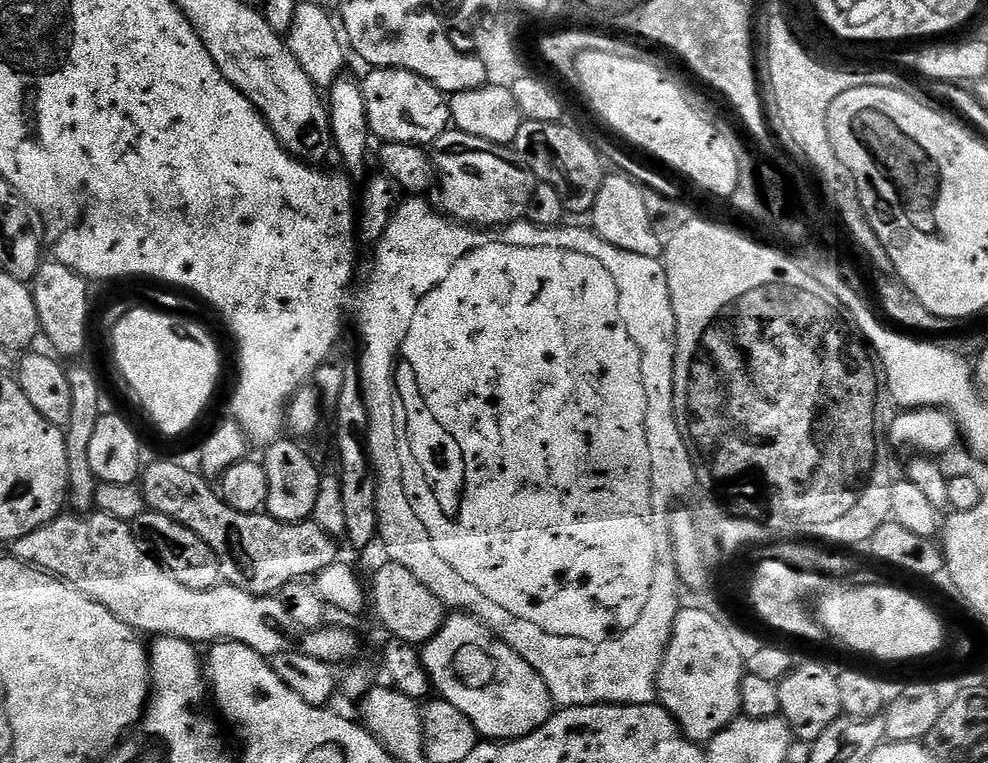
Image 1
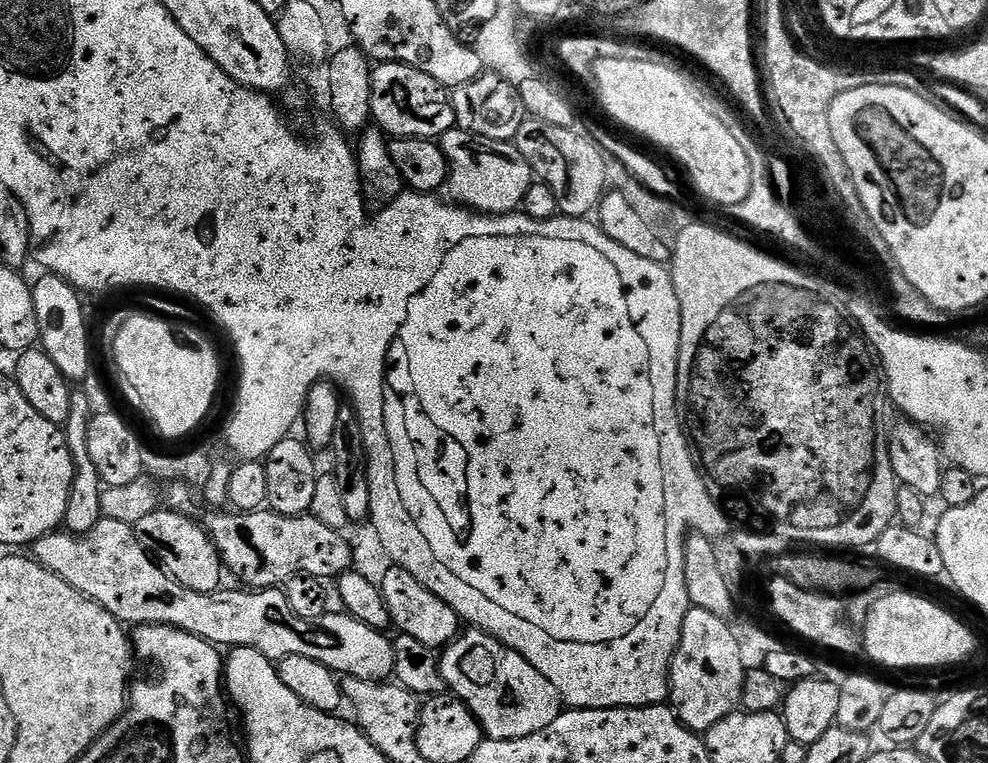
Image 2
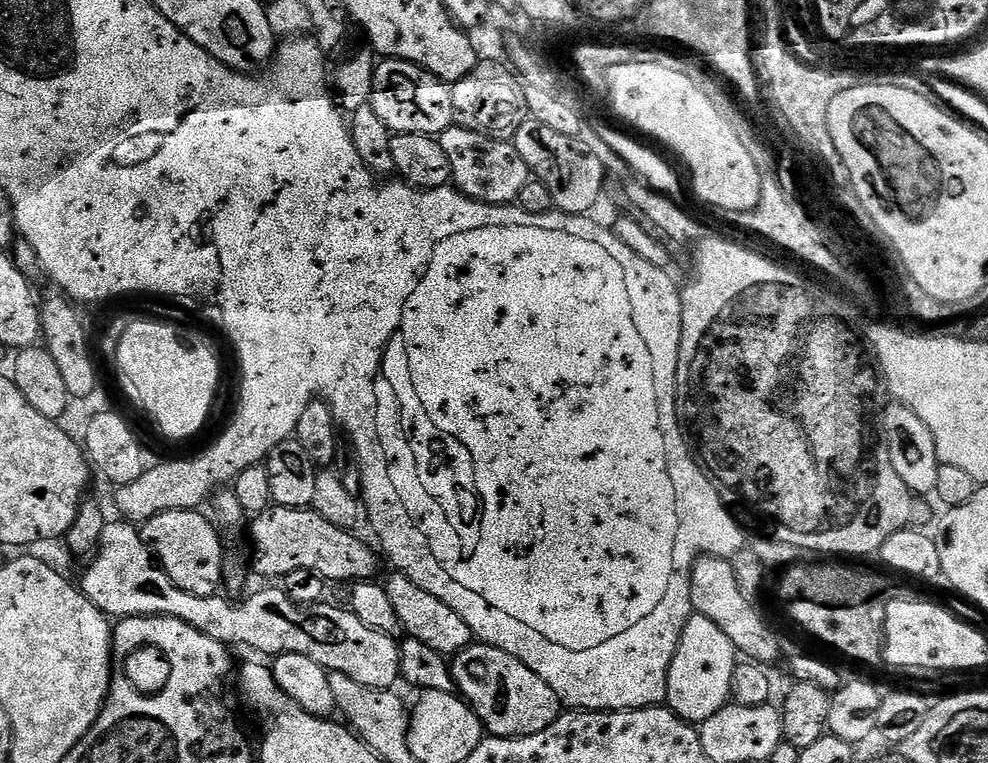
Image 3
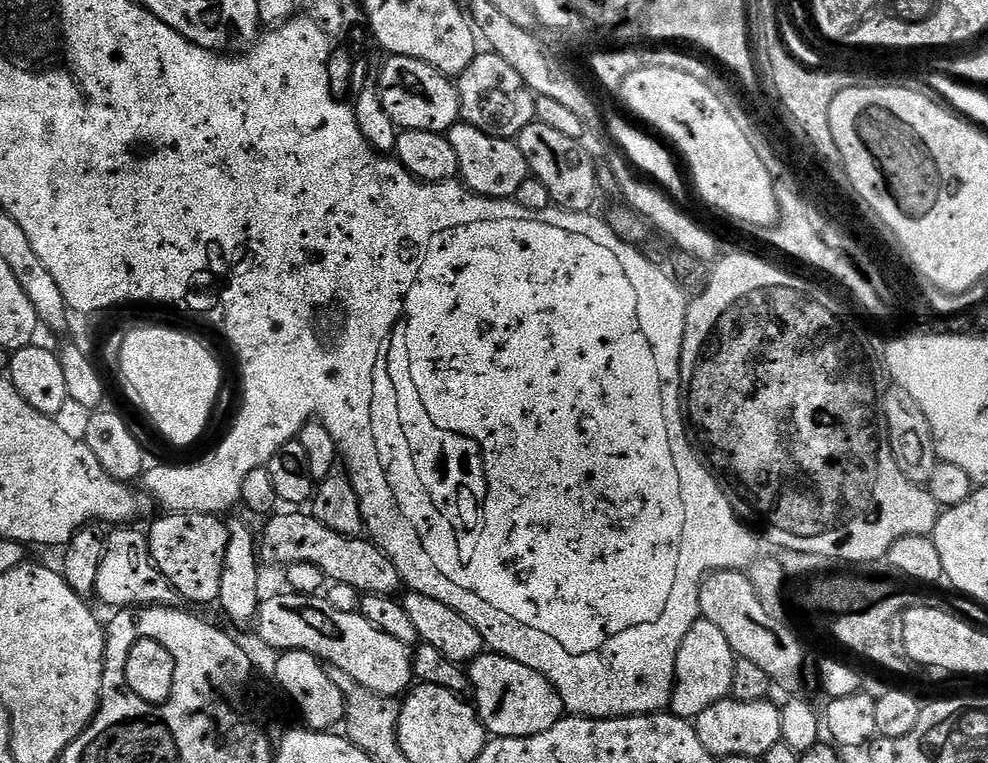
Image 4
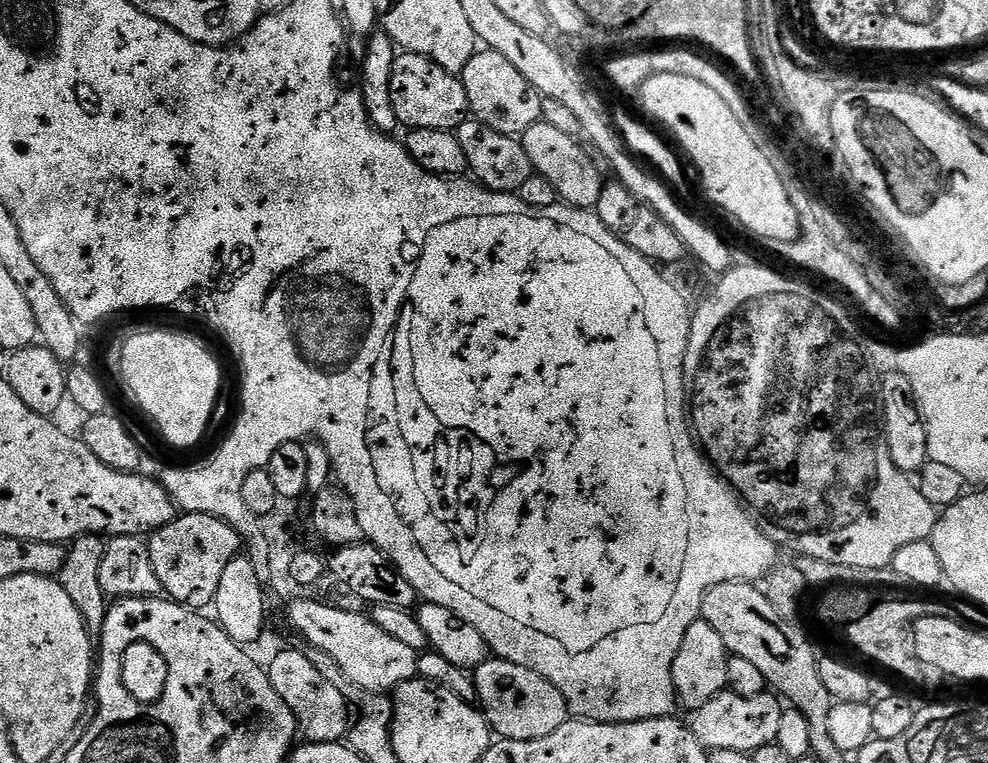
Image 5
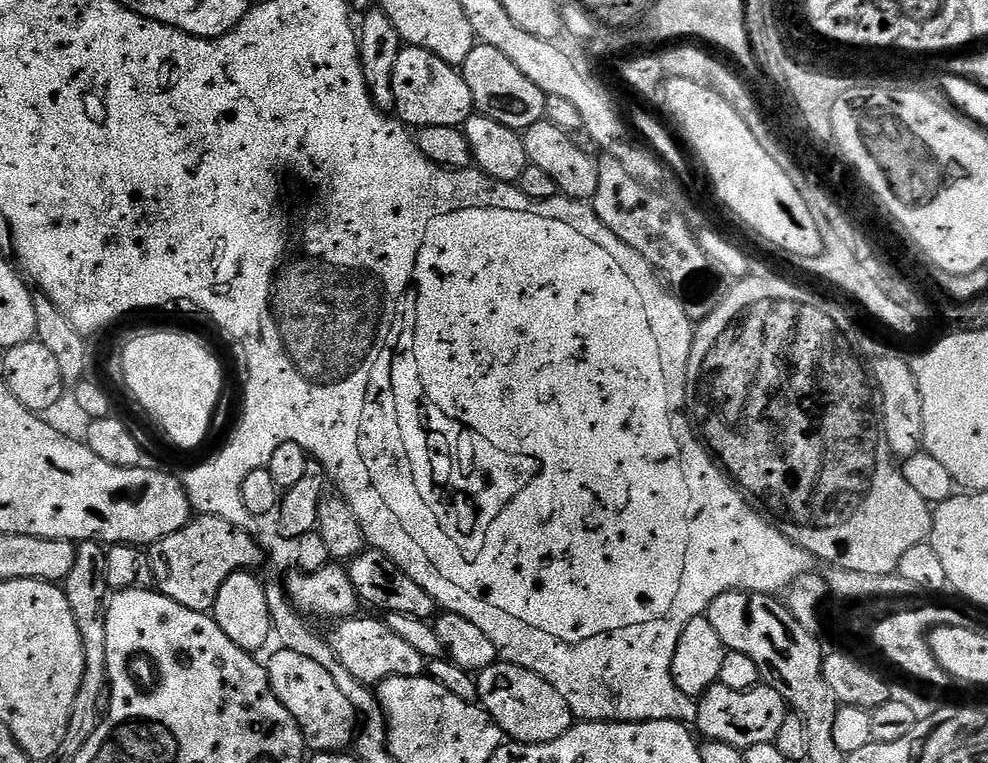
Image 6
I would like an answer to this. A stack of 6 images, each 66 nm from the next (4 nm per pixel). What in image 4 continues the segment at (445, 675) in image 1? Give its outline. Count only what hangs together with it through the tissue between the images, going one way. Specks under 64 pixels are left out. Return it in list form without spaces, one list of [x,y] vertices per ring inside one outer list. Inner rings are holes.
[[[488,650],[467,665],[466,673],[471,691],[476,691],[476,714],[493,737],[525,740],[550,730],[550,726],[554,726],[565,715],[562,698],[552,683],[542,674],[530,670],[530,666],[522,666],[522,662],[514,662]]]

